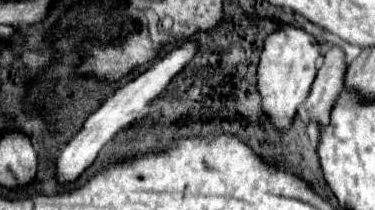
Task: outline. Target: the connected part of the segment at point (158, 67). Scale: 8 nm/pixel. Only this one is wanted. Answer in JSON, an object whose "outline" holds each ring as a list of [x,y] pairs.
{"outline":[[[184,43],[182,47],[176,47],[174,51],[170,51],[164,59],[156,61],[150,69],[146,69],[142,75],[138,75],[134,81],[128,81],[124,87],[120,87],[94,115],[90,115],[82,129],[72,137],[72,141],[64,147],[60,159],[58,159],[58,179],[60,181],[74,181],[86,167],[92,165],[92,161],[96,159],[98,151],[120,131],[124,129],[128,123],[132,123],[142,109],[162,93],[162,89],[172,81],[172,77],[182,71],[194,57],[196,53],[196,43]]]}

